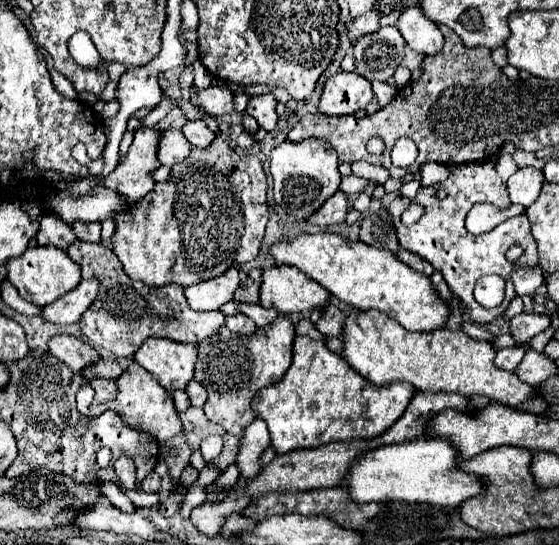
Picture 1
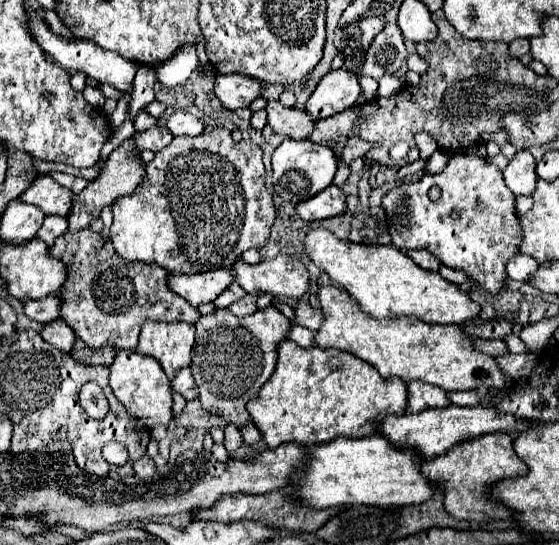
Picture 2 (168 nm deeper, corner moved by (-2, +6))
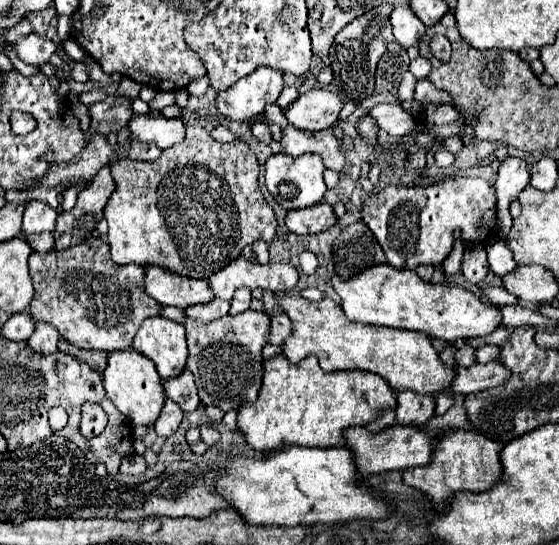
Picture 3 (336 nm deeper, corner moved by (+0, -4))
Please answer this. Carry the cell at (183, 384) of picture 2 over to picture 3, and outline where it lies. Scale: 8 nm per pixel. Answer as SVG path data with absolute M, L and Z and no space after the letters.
M187 368L179 376L163 380L163 388L167 398L177 402L183 412L193 412L199 406L197 386L193 382L193 374Z

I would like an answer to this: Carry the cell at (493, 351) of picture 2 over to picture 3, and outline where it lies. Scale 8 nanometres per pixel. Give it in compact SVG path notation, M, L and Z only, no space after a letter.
M461 346L457 352L455 352L455 364L457 366L473 366L475 364L475 348L471 346Z

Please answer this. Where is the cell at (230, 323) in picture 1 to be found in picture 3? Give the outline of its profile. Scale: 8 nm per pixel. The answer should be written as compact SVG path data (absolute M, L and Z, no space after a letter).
M239 288L235 290L233 294L233 300L231 300L231 310L229 314L235 316L235 314L241 314L249 308L249 302L251 302L251 290L249 288Z

